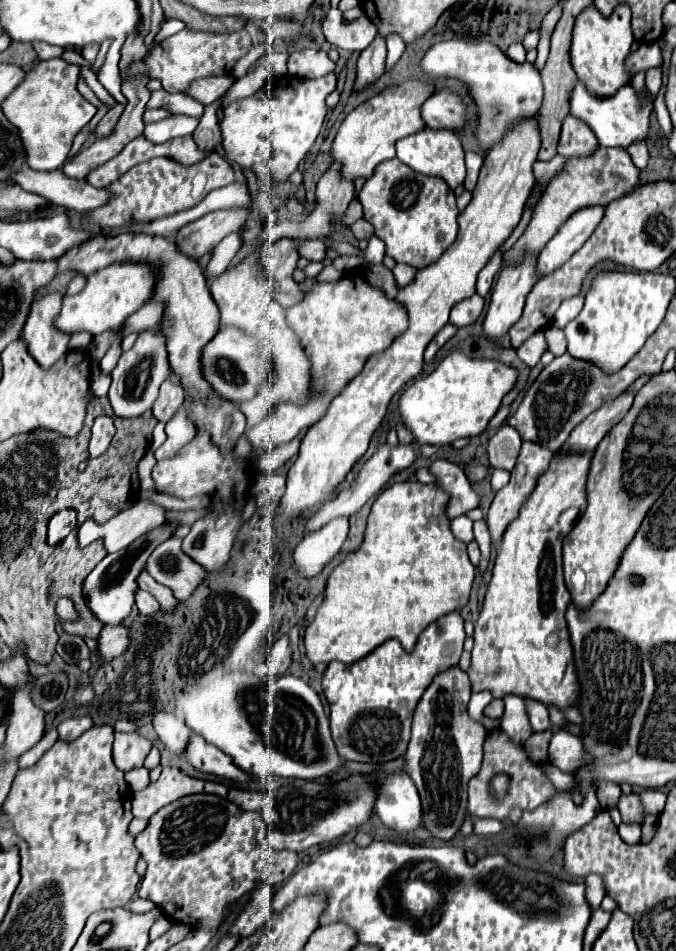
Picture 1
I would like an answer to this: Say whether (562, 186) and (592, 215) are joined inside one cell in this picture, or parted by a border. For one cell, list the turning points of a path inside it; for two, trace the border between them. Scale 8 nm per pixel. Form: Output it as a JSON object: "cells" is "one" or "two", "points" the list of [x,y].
{"cells":"two","points":[[538,253],[555,236],[571,214],[587,206],[594,206],[595,204],[606,205]]}

